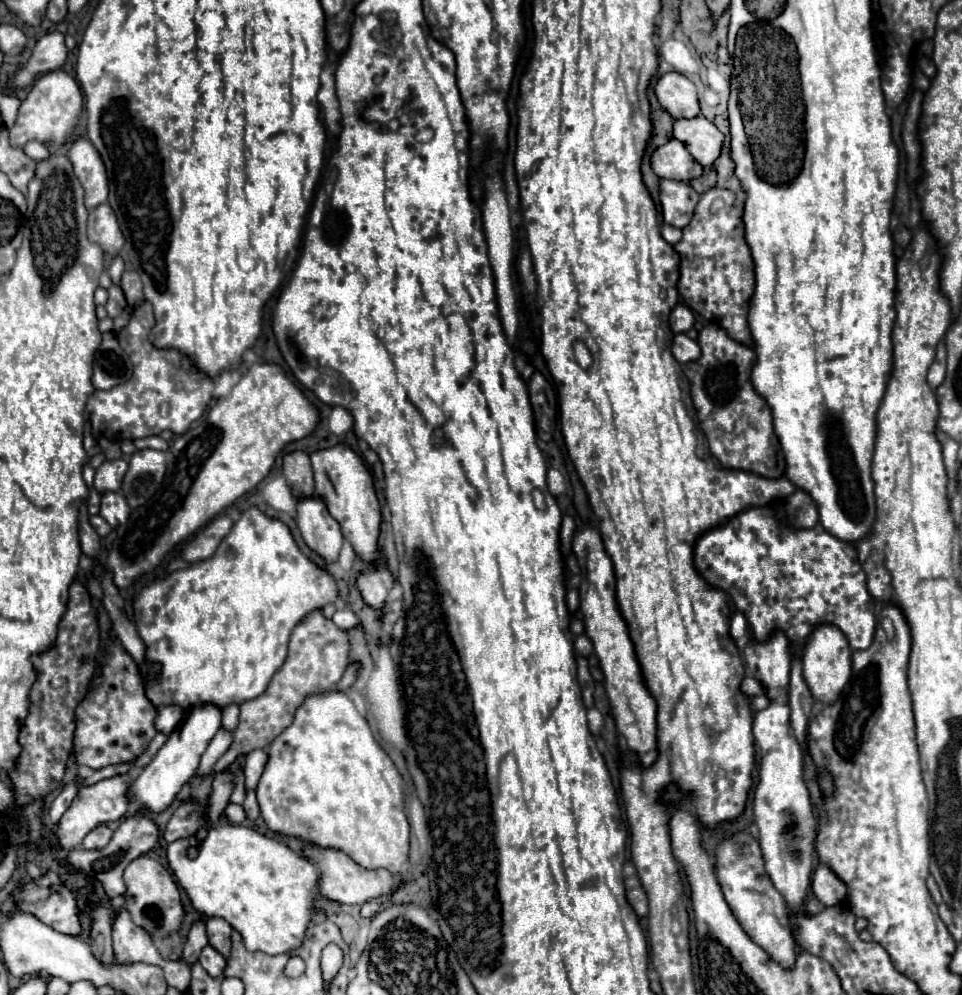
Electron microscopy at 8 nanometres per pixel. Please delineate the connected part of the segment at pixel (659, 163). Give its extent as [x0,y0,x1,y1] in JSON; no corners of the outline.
[652,138,702,182]

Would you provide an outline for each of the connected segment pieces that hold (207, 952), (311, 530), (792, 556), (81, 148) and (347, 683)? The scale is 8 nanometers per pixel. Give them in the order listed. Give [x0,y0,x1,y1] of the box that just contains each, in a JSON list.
[[198,946,226,976],[296,496,342,564],[694,506,876,654],[68,136,108,208],[336,664,358,690]]

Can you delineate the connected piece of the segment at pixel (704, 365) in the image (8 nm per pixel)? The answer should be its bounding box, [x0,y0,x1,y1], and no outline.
[682,324,786,478]

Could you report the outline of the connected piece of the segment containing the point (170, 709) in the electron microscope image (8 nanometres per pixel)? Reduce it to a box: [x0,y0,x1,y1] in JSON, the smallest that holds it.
[154,706,184,734]

